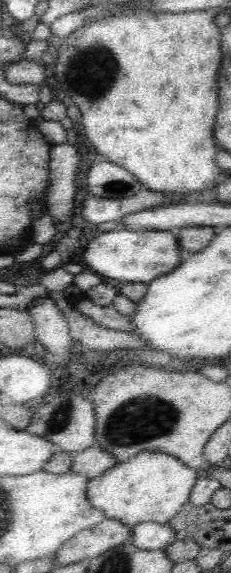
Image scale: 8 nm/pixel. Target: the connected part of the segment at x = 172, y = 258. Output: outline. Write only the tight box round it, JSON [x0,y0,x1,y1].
[82,229,181,284]

